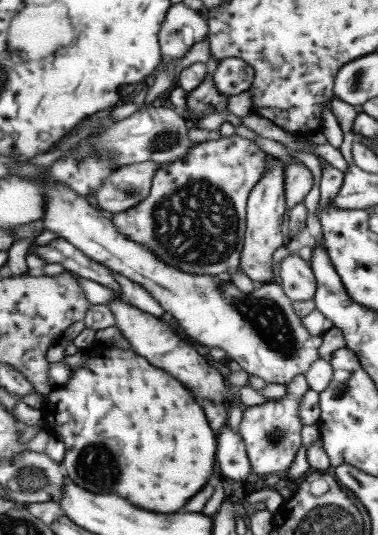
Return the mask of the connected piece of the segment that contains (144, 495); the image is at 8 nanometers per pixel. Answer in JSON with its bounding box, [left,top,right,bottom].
[44,346,220,514]

